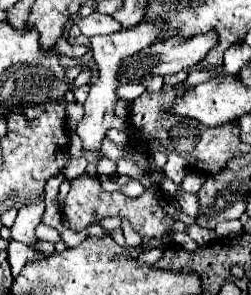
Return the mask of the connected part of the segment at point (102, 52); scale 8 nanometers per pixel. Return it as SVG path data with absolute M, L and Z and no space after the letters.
M144 20L140 22L138 26L134 28L128 28L126 32L116 32L116 34L108 34L108 36L92 36L90 38L90 44L92 44L92 56L94 56L94 62L98 66L98 80L92 84L90 88L90 94L84 102L84 118L82 122L78 124L78 136L82 138L82 144L84 148L88 148L88 154L84 156L88 162L96 164L98 162L98 156L94 154L96 150L100 150L100 142L106 134L108 128L112 126L124 126L124 130L128 128L128 120L126 118L118 118L114 114L114 106L118 102L118 96L116 96L116 88L118 88L118 68L120 68L120 62L140 50L144 50L146 46L150 46L152 42L156 42L160 38L160 30L164 30L164 22L160 20Z

